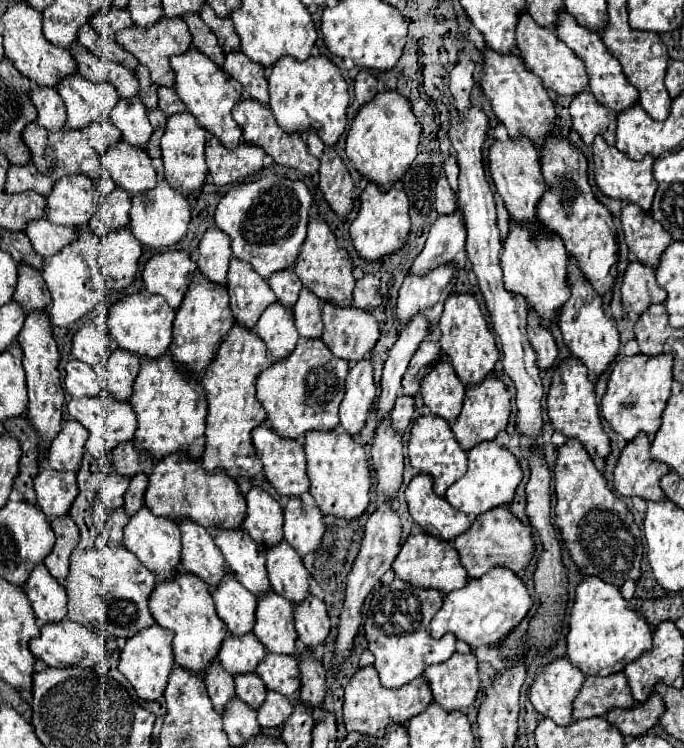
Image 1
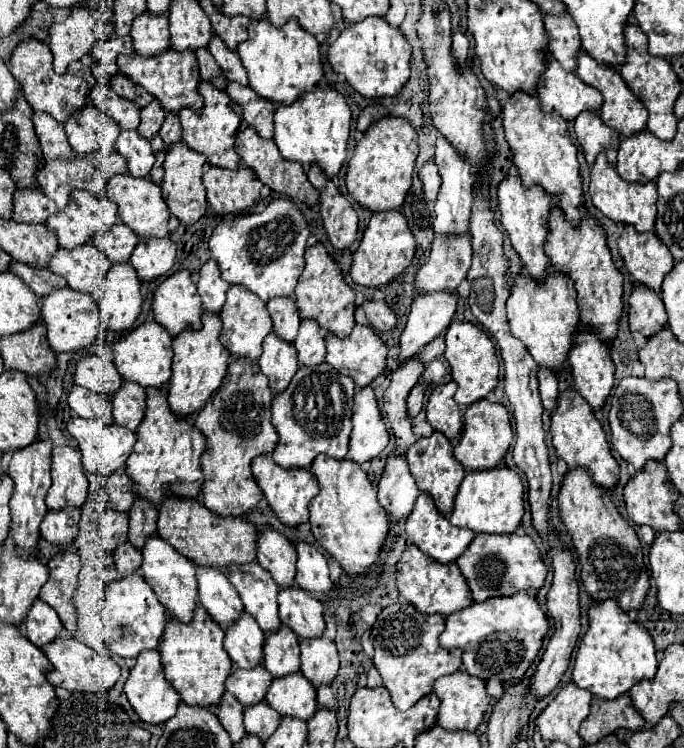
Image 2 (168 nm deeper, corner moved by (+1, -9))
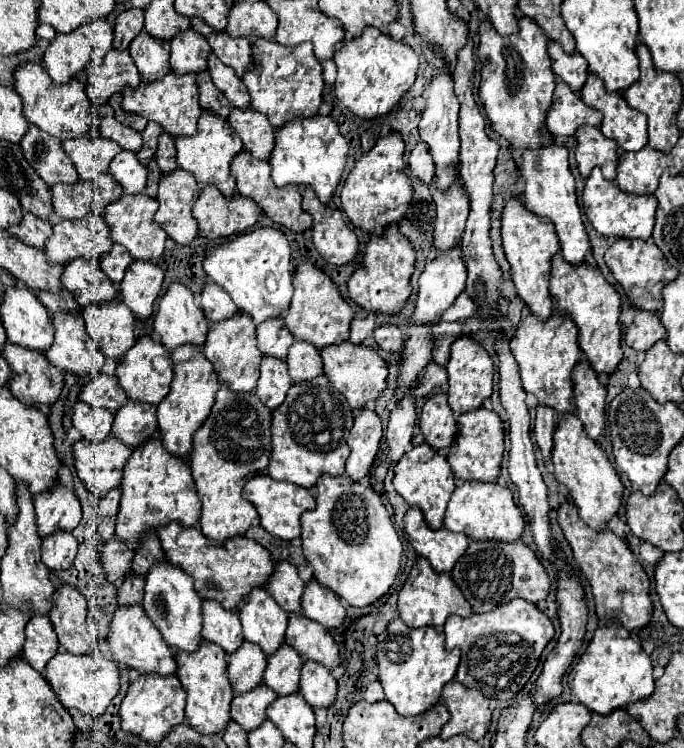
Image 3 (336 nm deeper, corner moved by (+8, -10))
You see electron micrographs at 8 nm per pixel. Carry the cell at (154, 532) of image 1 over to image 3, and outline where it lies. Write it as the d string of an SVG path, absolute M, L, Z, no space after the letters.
M159 560L149 568L145 576L143 608L161 630L161 636L171 650L197 650L201 644L201 598L193 588L191 576L187 576L179 566L173 566L169 560Z

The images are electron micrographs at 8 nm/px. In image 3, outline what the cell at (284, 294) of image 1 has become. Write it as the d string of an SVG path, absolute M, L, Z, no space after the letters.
M277 316L277 318L267 318L257 326L257 340L261 354L285 360L285 354L295 338L293 334L289 334L285 320Z

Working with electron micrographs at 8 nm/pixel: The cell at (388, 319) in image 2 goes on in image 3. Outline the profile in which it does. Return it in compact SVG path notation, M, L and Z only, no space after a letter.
M381 324L381 326L377 326L373 330L373 338L387 352L401 352L403 332L401 332L399 326L395 326L395 324Z

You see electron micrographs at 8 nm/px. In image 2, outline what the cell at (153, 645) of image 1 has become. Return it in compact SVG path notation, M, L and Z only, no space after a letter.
M158 651L140 653L138 663L130 671L130 677L124 685L124 693L126 693L132 709L140 717L140 721L152 723L152 725L160 725L160 723L166 723L168 719L172 719L176 715L176 707L180 705L180 695L176 693L172 683L168 679L164 679L164 667L160 663Z

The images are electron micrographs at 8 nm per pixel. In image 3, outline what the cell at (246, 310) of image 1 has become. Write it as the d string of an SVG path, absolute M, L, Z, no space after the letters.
M233 314L231 318L213 322L207 334L205 344L201 346L201 352L213 362L215 372L221 382L227 382L231 390L253 390L259 378L259 362L261 352L257 348L257 336L255 336L255 322L249 314Z

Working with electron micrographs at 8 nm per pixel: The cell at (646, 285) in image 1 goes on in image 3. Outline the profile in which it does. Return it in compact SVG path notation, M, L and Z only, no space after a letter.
M637 310L631 326L625 328L625 342L635 350L649 350L657 340L665 338L665 328L655 312Z

